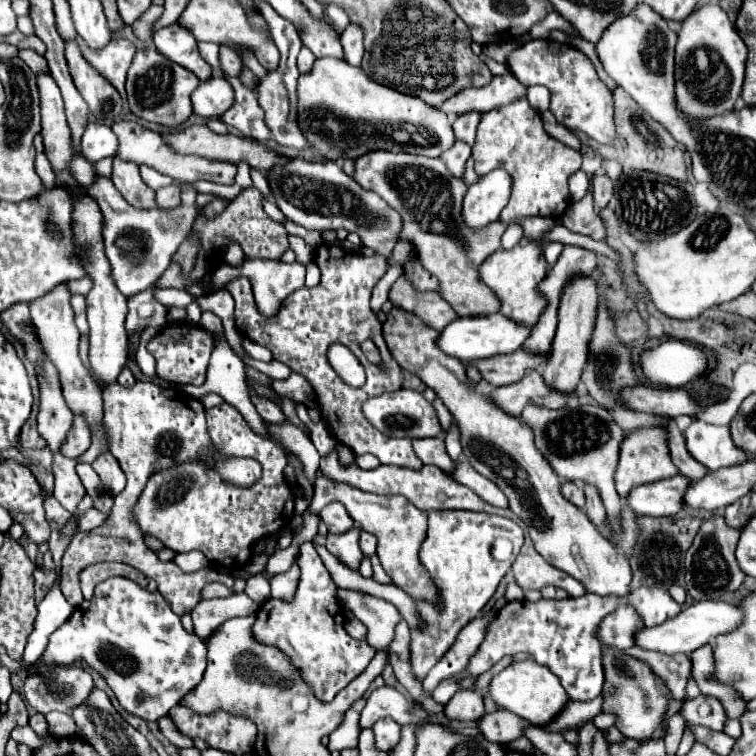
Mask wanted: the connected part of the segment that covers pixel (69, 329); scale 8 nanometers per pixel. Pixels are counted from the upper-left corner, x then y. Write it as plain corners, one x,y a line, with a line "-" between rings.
62,283
54,287
50,293
46,293
44,297
38,297
30,303
30,317
38,329
38,335
40,335
40,341
46,353
50,355
50,359
54,359
54,365
58,367
60,381
62,381
62,393
64,393
68,407
72,409
72,413
84,413
88,419
90,433
92,433
92,445
82,457
78,457
78,463
80,461
92,463
102,451
106,451
106,433
102,427
102,391
78,357
78,329
74,325
74,311
70,307
70,297
72,295
68,293
66,285

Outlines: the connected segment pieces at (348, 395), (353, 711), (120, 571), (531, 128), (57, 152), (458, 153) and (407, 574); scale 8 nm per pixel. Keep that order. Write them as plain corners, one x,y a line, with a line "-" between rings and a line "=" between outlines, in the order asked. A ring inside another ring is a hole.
322,243
318,247
314,261
322,271
320,285
312,289
304,287
288,295
288,301
284,301
282,309
272,319
266,319
258,313
254,297
252,297
252,287
246,277
240,277
228,283
226,287
236,301
236,311
234,311
236,329
244,337
270,349
276,361
288,365
294,373
302,375
312,385
316,393
316,403
320,407
320,415
326,427
330,427
338,443
350,447
356,455
372,453
384,465
398,465
398,467
408,467
408,469
418,471
422,467
422,461
412,451
410,439
390,439
388,435
382,435
376,427
372,427
362,415
362,403
366,399
376,397
386,391
398,391
402,389
402,381
404,381
400,365
394,361
394,357
390,355
382,339
382,323
376,319
376,315
370,309
372,289
384,277
388,269
388,261
376,255
364,257
360,253
346,253
344,249
336,245
328,245
328,243
-
366,339
372,339
376,343
382,355
382,361
386,365
386,371
380,371
362,355
360,343
-
336,341
346,345
364,365
366,369
364,387
360,389
348,387
328,365
326,349
=
360,697
358,701
352,703
352,707
344,713
342,723
334,733
330,733
328,749
330,751
342,751
342,749
350,749
358,745
358,735
360,735
360,713
366,705
366,699
=
98,563
94,567
88,567
80,575
84,599
90,599
90,593
94,591
94,587
98,583
110,579
110,577
128,577
128,579
132,579
132,581
138,583
140,571
136,571
136,569
132,569
130,565
124,565
124,563
=
516,99
504,107
480,113
472,159
478,175
486,175
498,167
512,175
512,197
500,215
500,221
504,223
516,223
518,219
532,215
558,219
570,205
568,179
582,165
582,155
578,151
562,147
562,143
554,143
554,139
546,135
538,111
534,111
526,99
=
50,73
38,75
38,93
40,93
40,115
42,115
42,139
46,157
50,159
54,173
56,173
56,185
70,183
70,187
80,187
74,177
68,171
68,161
74,157
70,151
70,127
66,127
66,115
64,115
64,101
60,95
60,89
=
456,141
446,153
440,155
440,159
446,163
448,171
458,179
462,179
462,175
464,175
464,165
466,165
468,157
470,157
470,147
466,147
462,141
=
318,471
318,483
314,487
314,501
308,507
308,511
312,515
318,515
320,509
332,501
340,501
346,507
346,511
350,513
350,517
364,531
378,537
378,559
396,587
404,589
408,595
412,595
418,601
432,603
436,609
442,607
440,591
434,585
430,573
426,571
426,567
420,563
420,557
418,557
420,545
426,539
426,529
428,529
426,511
420,511
402,495
386,497
386,495
358,491
356,487
346,487
344,483
330,483
330,479
322,479
322,475

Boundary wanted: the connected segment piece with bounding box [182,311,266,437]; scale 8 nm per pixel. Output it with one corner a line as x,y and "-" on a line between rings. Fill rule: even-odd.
204,311
202,313
202,319
200,319
200,327
208,333
214,335
214,351
212,351
212,357
210,357
210,365
208,365
208,377
206,377
206,383
202,387
192,387
192,385
186,385
182,387
182,391
194,399
200,399
202,395
214,391
218,395
224,397
226,403
238,407
238,411
242,413
242,417
250,423
252,431
258,431
260,435
266,437
266,431
262,431
262,417
258,415
258,411
254,411
254,405
250,403
250,395
248,395
248,385
246,385
246,373
245,373
245,364
241,359
232,351
226,337
224,337
224,329
222,321
218,319
218,315
210,313
210,311

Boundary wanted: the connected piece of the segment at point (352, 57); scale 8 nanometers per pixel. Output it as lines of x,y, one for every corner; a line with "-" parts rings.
350,23
344,33
342,33
342,47
344,47
344,55
346,55
346,63
358,67
360,61
362,61
362,55
364,55
364,45
362,45
362,39
364,39
364,31
360,25
356,23

